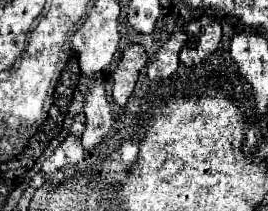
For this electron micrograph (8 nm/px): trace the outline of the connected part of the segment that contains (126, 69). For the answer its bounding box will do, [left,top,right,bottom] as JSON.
[112,44,146,106]

